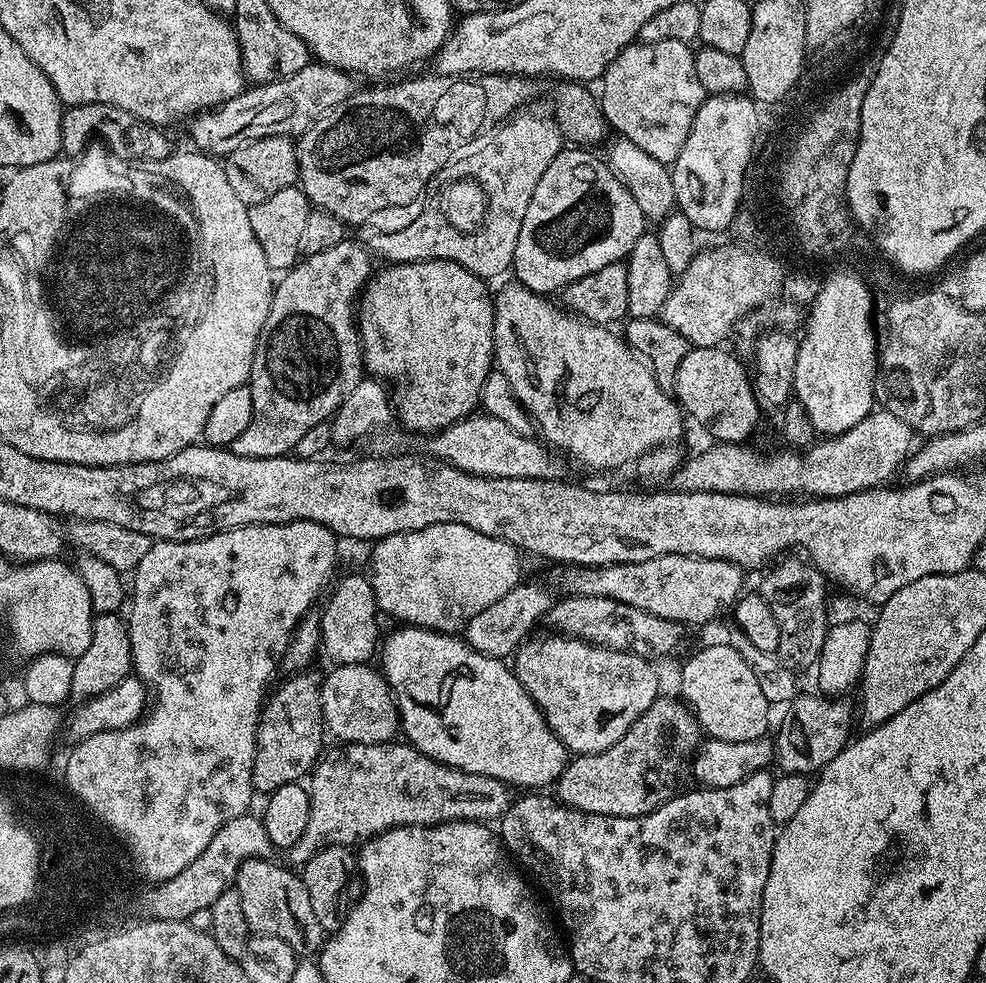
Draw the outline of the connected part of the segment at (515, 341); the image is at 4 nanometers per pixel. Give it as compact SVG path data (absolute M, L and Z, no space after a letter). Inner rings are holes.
M519 282L511 283L506 285L500 293L497 291L494 296L496 305L494 310L494 338L492 339L494 364L498 371L506 374L506 378L510 382L510 386L514 390L520 405L532 417L538 432L541 432L539 435L542 437L545 445L559 450L565 457L571 458L573 461L576 459L578 463L585 464L588 468L613 470L623 469L625 467L624 464L631 465L642 454L646 454L655 448L671 445L685 435L686 416L679 403L669 393L664 392L662 386L658 386L652 369L640 359L639 355L628 345L627 340L624 339L619 331L603 324L592 324L588 320L581 318L581 316L576 316L572 312L565 310L559 303L553 302L551 304L548 301L551 299L547 295L532 292L525 284Z

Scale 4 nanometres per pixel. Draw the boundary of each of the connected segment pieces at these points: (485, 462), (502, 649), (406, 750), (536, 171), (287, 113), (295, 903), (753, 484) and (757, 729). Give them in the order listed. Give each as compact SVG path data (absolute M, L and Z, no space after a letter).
M473 414L454 422L431 437L431 455L475 476L526 478L527 480L564 480L569 461L532 436L520 436L506 422L487 414Z
M516 584L514 590L510 590L510 594L498 598L498 602L486 606L482 614L474 614L474 618L470 618L470 622L462 629L463 639L467 640L475 652L483 656L493 656L496 660L511 657L516 649L529 639L531 632L528 631L539 620L541 623L547 617L554 603L553 593L549 592L540 584Z
M407 742L341 743L336 747L340 748L329 747L317 760L315 768L310 773L310 781L312 780L312 784L310 783L312 797L310 822L306 822L306 834L302 834L302 838L298 838L295 846L287 849L286 852L286 856L293 860L291 861L293 865L304 865L319 848L325 848L331 844L356 846L397 826L431 826L448 824L452 820L492 822L503 816L504 811L514 800L514 796L508 793L511 792L509 785L500 780L482 774L470 774L440 764Z
M521 111L511 117L510 122L499 125L481 148L473 147L457 155L441 170L434 187L423 197L419 207L387 208L370 214L370 218L359 225L359 243L373 257L380 259L381 256L384 262L412 264L415 260L449 260L485 278L509 271L514 246L518 246L518 230L522 230L522 218L526 218L526 206L530 206L530 198L534 198L534 186L538 186L542 174L546 174L546 166L550 166L550 162L554 162L556 155L562 151L560 126L555 119L551 115L528 111Z
M310 62L298 74L269 84L245 87L243 92L211 110L191 117L192 140L197 149L217 158L227 158L250 140L271 136L299 137L334 106L346 102L354 91L353 77L334 66Z
M250 858L240 864L236 871L234 887L238 890L238 898L242 898L242 914L246 914L246 922L253 933L261 936L282 938L286 946L293 948L300 958L312 958L323 948L326 939L324 927L318 922L310 902L310 894L306 894L306 886L299 875L291 872L291 867L283 868L275 864L272 858Z
M878 408L869 412L866 418L858 422L858 425L852 426L842 435L821 439L801 452L781 448L782 450L778 452L764 454L748 450L744 448L746 446L740 444L715 443L706 452L687 457L671 477L670 484L675 491L679 492L730 493L759 498L792 492L800 492L802 496L817 499L849 496L852 493L862 492L887 483L889 481L887 479L895 471L897 473L901 469L911 453L912 439L914 439L912 429L906 426L900 418L883 408Z
M731 643L712 644L701 652L696 652L684 664L680 672L680 692L685 704L692 709L701 729L713 740L729 740L730 742L746 742L758 740L765 735L768 728L769 702L754 679L754 670L746 666L746 658L732 648Z

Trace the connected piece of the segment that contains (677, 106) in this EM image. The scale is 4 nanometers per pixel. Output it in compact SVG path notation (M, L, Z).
M633 42L610 62L602 77L604 93L599 93L598 103L604 111L607 127L667 166L678 158L694 116L706 98L694 70L695 57L695 51L682 42Z

